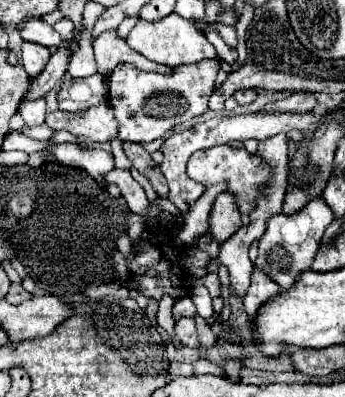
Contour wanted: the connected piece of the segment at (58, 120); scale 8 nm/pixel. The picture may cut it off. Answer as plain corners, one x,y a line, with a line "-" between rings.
99,104
85,112
51,112
47,114
47,126
53,130
67,130
75,136
89,138
91,142
109,142
117,136
117,120
113,118
113,108
109,104

